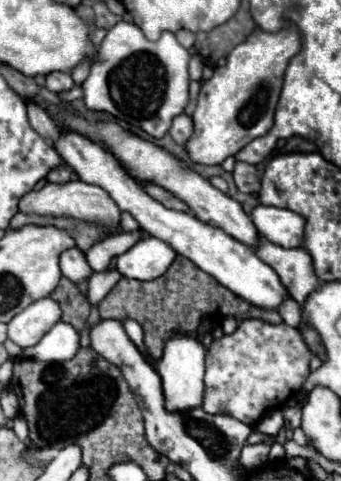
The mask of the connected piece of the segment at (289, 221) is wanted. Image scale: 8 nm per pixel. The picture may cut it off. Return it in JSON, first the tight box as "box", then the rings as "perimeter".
{"box":[250,205,304,247],"perimeter":[[[256,205],[250,213],[256,229],[274,245],[280,247],[300,247],[304,239],[304,219],[288,209]]]}

